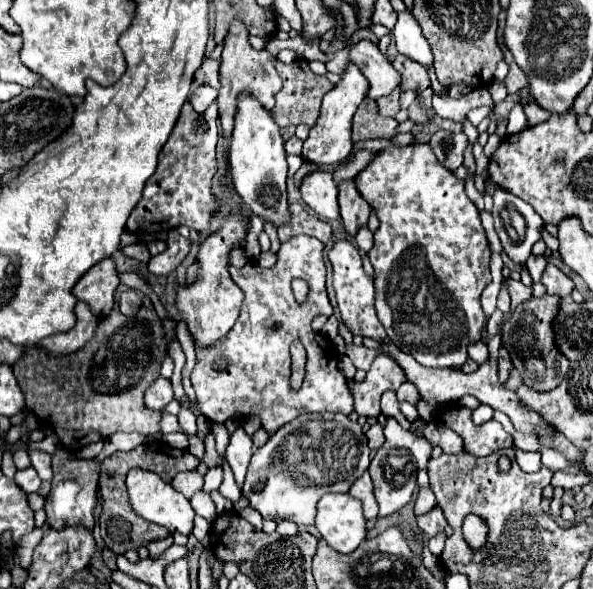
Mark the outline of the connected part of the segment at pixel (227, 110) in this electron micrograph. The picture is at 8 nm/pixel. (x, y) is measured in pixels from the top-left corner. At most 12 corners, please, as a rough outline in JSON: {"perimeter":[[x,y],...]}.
{"perimeter":[[241,20],[229,28],[217,96],[223,138],[237,98],[275,110],[281,78],[267,50],[253,50]]}

